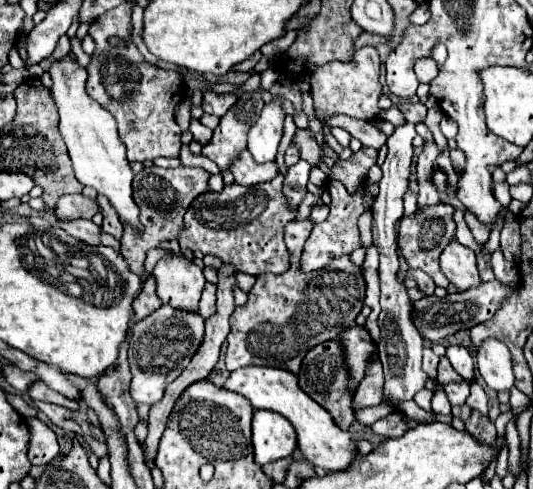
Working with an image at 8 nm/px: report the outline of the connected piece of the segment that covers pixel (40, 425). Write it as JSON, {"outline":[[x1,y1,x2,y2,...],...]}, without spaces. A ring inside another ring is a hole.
{"outline":[[35,416,27,418,27,426,30,432,28,458,31,464,43,466,59,453,57,436,43,420]]}

